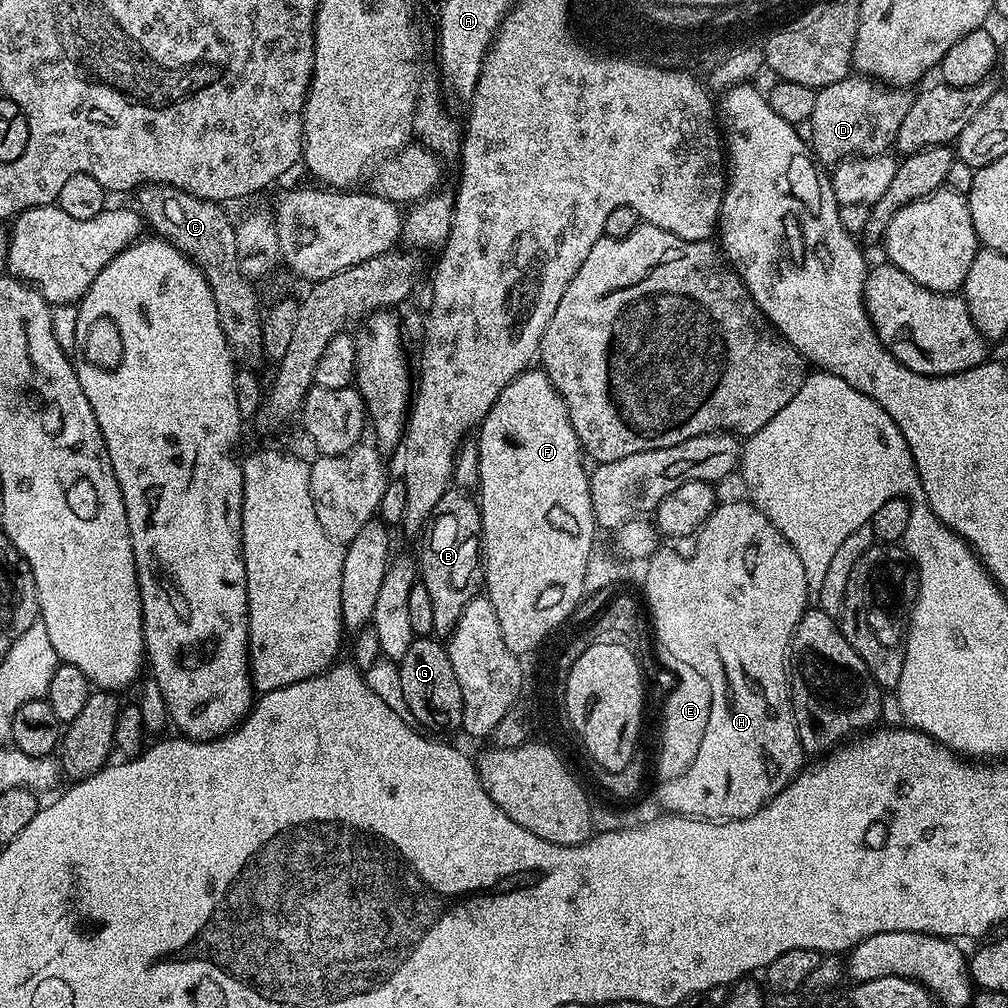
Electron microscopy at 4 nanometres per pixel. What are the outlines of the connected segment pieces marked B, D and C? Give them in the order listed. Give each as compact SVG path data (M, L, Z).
M450 490L442 494L438 506L423 533L424 549L418 557L418 580L426 586L434 605L433 633L447 638L456 629L462 610L481 591L484 582L482 537L480 535L480 505L467 491Z
M849 74L846 79L819 89L811 119L810 148L815 159L835 166L850 156L885 155L896 143L896 131L906 119L912 98L907 87L886 84L863 74Z
M146 184L135 189L135 207L141 217L153 228L157 237L163 238L173 244L183 256L187 256L200 267L210 290L214 294L214 306L218 306L218 322L222 322L222 334L226 334L228 347L240 352L252 352L261 347L260 326L262 312L256 309L256 292L252 289L253 281L242 274L238 266L238 242L236 241L236 224L226 213L221 205L214 200L203 200L194 194L184 192L169 184Z

